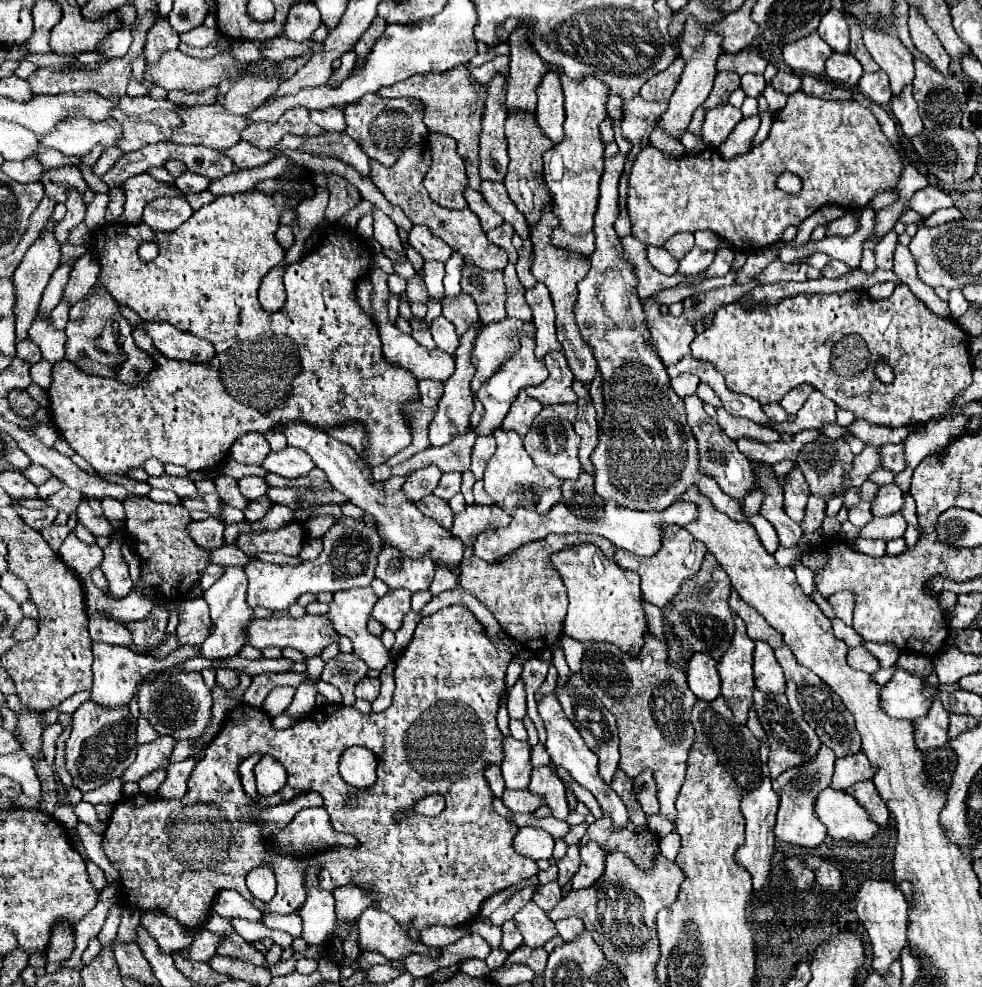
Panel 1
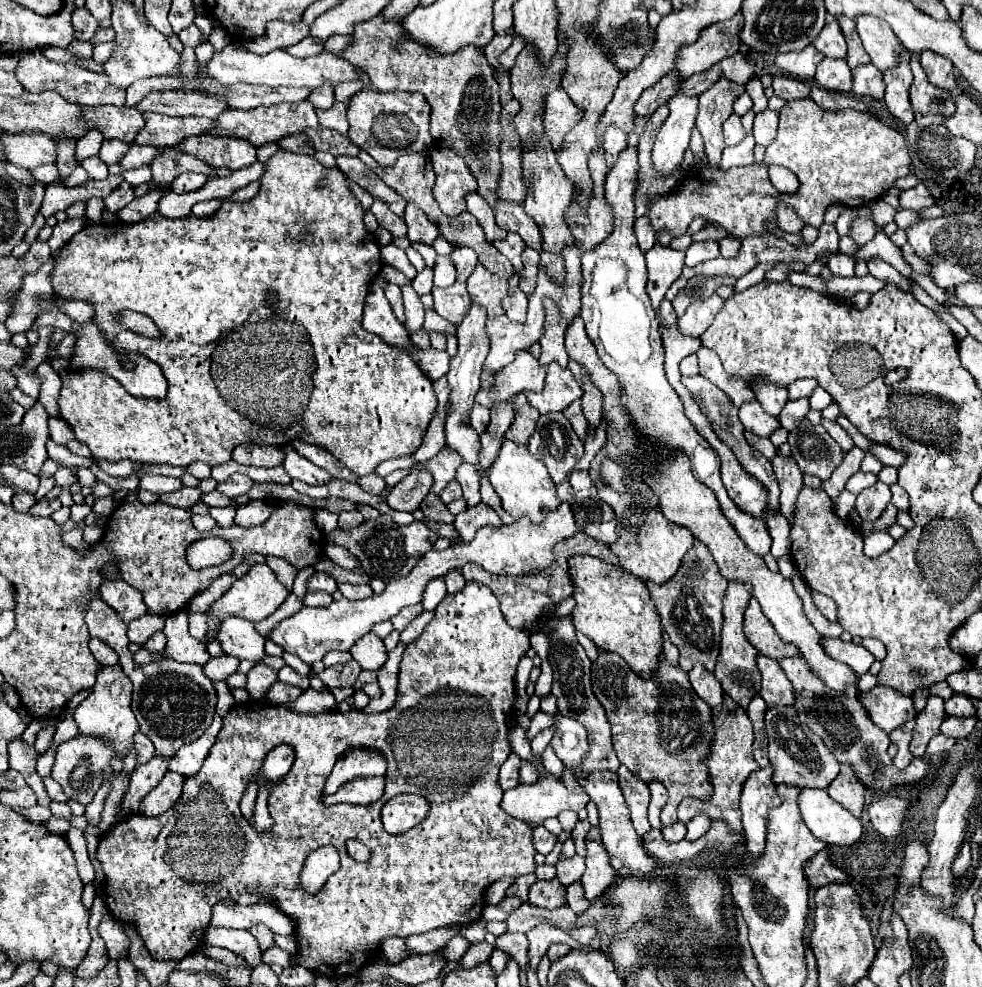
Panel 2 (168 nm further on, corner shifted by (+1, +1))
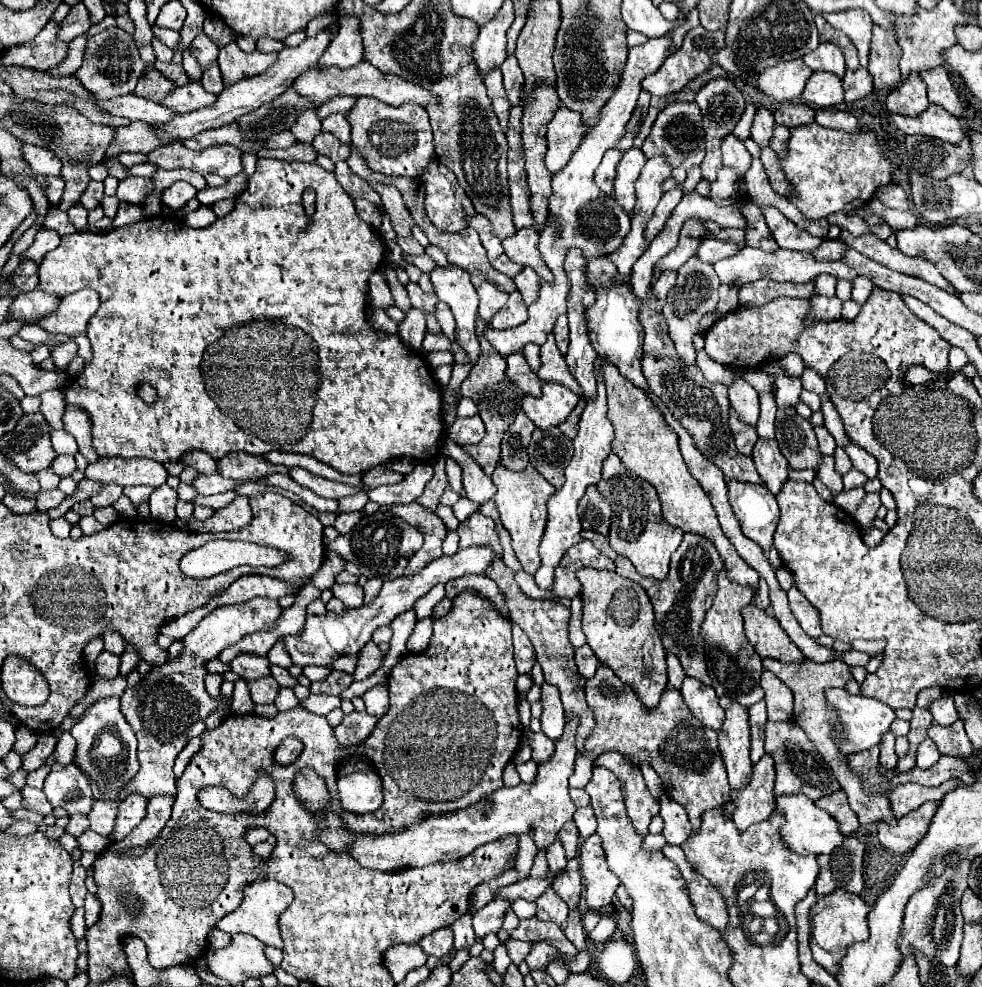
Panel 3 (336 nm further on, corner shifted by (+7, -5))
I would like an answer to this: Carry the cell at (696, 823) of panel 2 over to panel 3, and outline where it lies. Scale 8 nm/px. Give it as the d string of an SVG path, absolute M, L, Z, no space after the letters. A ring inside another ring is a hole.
M600 666L586 684L586 702L594 712L596 726L584 742L584 752L576 756L576 770L570 776L570 786L584 788L592 778L594 760L604 752L616 750L628 756L634 764L650 762L664 782L664 792L686 808L694 828L700 826L702 812L718 808L730 800L732 788L718 750L718 734L702 726L690 714L676 688L666 688L660 706L646 710L630 686L622 684L610 668Z

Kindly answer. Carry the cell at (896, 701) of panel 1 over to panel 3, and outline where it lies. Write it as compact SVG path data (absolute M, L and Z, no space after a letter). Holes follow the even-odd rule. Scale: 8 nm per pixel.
M828 688L826 690L826 704L832 704L830 708L836 712L838 722L842 724L842 734L836 736L836 744L842 754L852 754L852 752L862 752L872 746L876 746L882 738L884 732L890 730L890 724L894 722L894 710L888 708L886 704L866 698L866 696L852 696L844 688Z

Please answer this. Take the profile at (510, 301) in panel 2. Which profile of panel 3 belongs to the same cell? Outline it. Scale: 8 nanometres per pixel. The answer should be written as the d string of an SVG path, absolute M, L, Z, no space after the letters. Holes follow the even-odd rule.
M512 292L506 306L492 318L492 328L498 328L498 330L508 330L508 328L514 328L514 326L520 326L528 320L528 310L526 310L526 304L520 296L520 292Z

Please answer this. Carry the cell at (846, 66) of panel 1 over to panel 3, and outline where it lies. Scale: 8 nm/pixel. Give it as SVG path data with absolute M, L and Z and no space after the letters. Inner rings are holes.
M814 72L800 94L800 102L820 108L830 108L844 102L842 80L830 72Z

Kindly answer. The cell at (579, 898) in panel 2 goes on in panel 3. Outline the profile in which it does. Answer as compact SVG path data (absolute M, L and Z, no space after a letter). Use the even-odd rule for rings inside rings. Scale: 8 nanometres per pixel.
M580 908L576 910L570 910L570 918L568 918L568 924L564 928L564 934L566 938L576 946L576 950L586 950L586 936L584 936L584 928L582 928L582 914L580 914Z

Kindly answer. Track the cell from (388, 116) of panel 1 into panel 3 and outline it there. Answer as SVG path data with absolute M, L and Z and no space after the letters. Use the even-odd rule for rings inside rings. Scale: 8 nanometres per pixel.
M358 98L354 108L348 112L348 122L352 126L352 142L374 172L420 178L424 168L434 160L432 128L426 110L418 104L410 102L394 108L374 98Z

